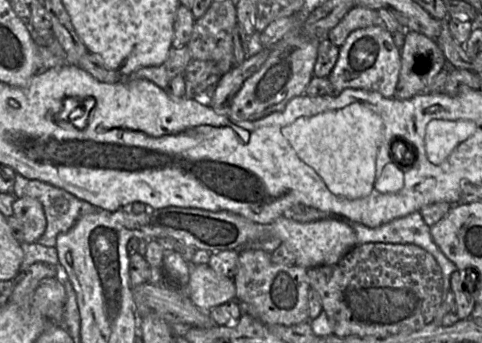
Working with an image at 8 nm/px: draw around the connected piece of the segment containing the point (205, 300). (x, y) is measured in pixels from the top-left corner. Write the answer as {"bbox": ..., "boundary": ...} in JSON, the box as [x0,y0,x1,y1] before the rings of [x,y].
{"bbox":[188,264,236,312],"boundary":[[[208,264],[190,265],[188,297],[196,307],[209,312],[236,299],[233,279],[217,274]]]}

